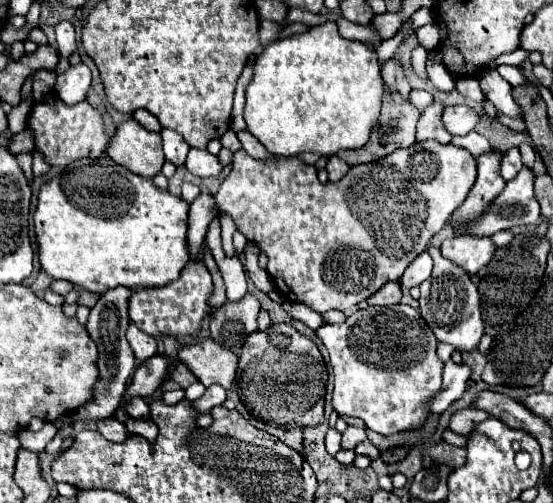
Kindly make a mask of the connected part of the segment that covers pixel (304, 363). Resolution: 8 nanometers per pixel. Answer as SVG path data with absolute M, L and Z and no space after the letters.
M289 323L271 325L247 337L237 371L237 393L247 411L261 423L273 427L317 427L325 421L323 397L327 369L319 347Z

